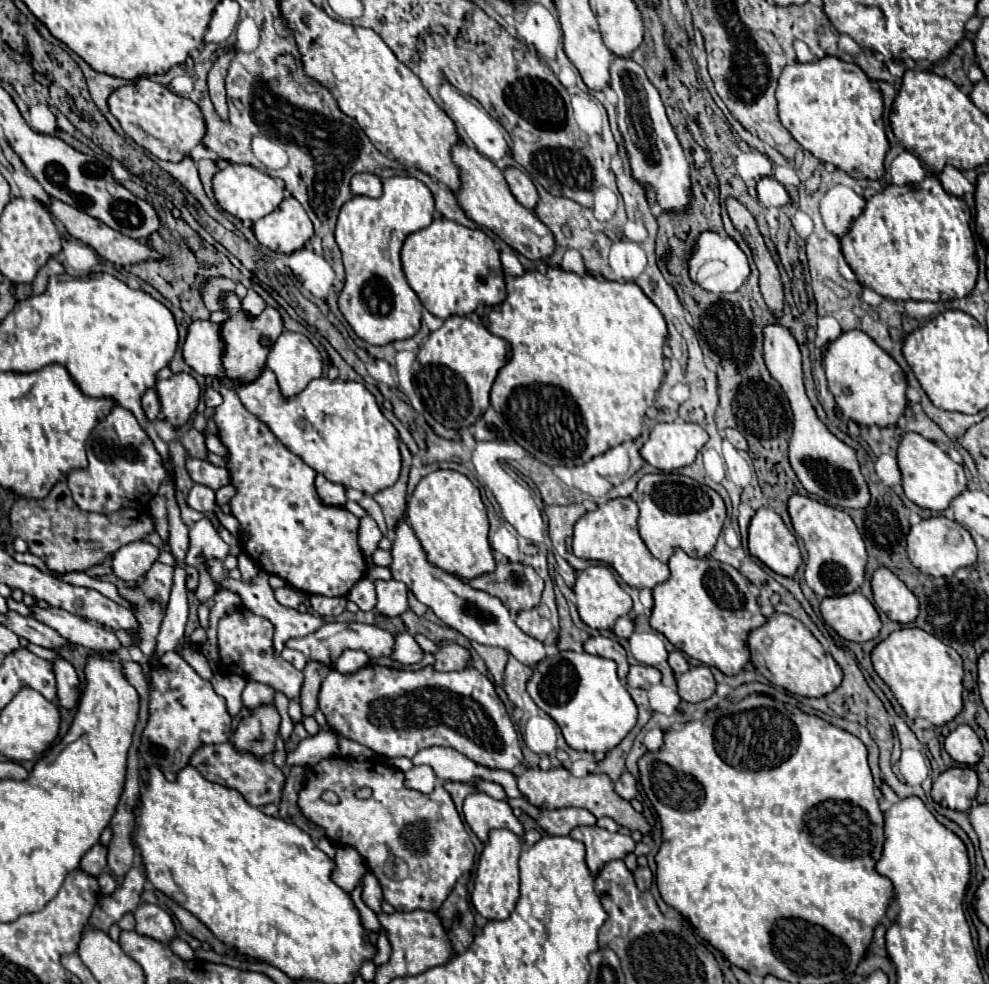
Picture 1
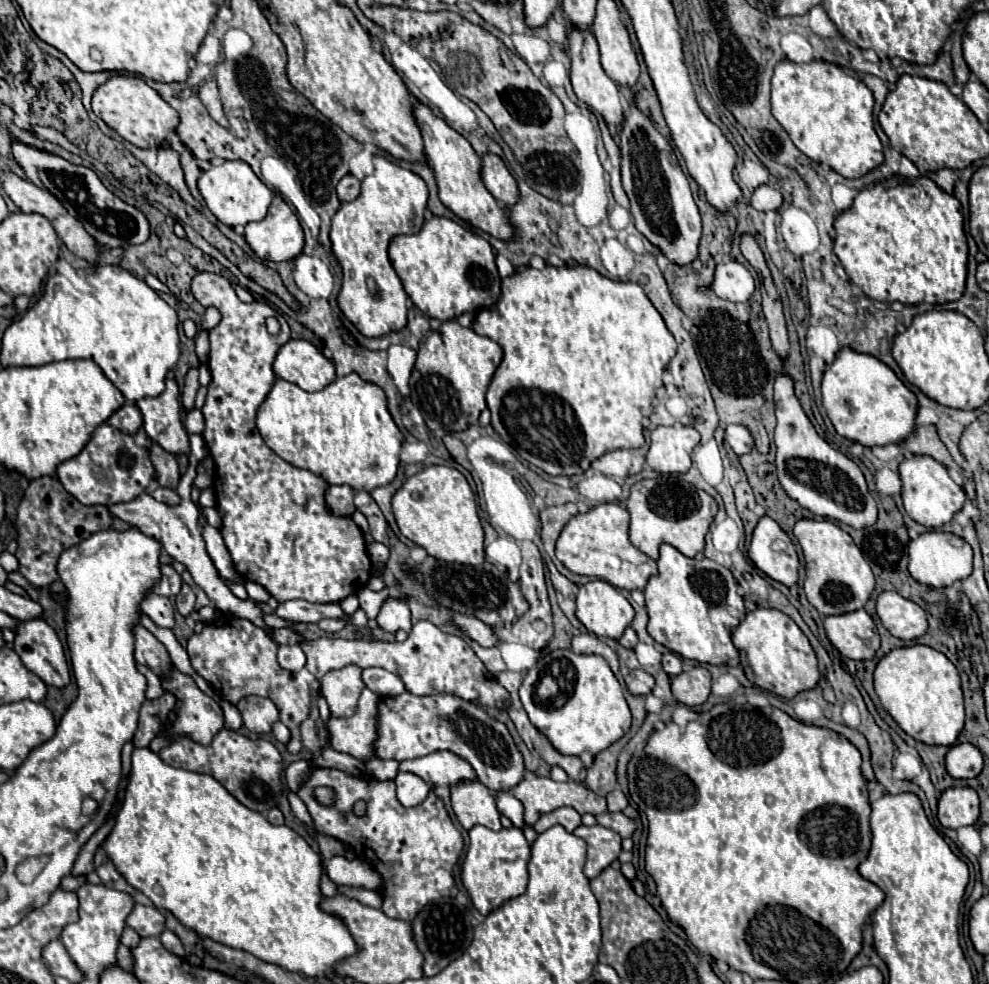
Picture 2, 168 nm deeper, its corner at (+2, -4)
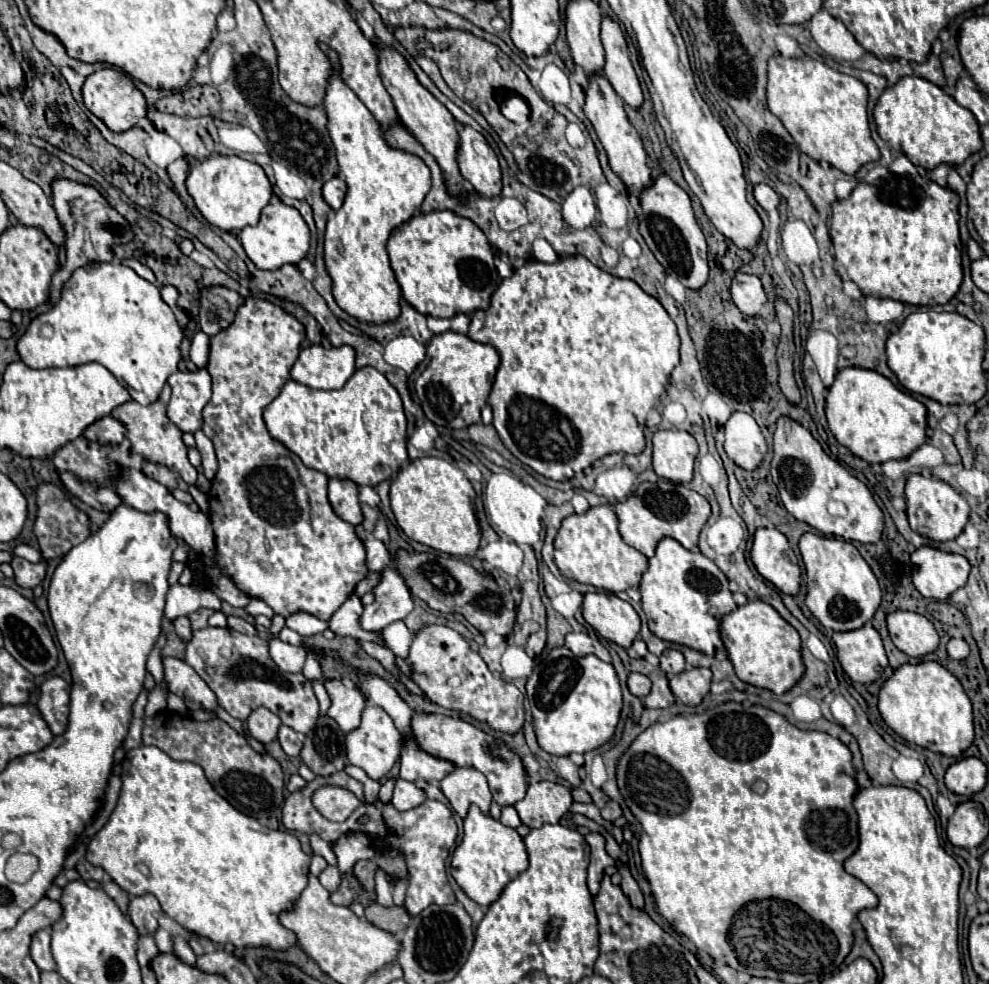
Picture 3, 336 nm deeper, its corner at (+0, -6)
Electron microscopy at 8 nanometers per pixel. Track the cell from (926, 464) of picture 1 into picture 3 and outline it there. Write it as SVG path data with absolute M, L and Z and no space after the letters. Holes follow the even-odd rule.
M910 475L906 481L906 515L910 521L910 527L932 541L952 541L956 539L970 517L970 505L966 499L954 491L948 483L936 479L936 477L924 477L924 475Z

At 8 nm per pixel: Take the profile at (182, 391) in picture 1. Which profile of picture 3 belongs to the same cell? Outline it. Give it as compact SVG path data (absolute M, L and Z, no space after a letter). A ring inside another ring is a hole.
M164 385L160 397L154 403L144 407L136 401L128 401L128 403L116 407L110 413L110 417L114 417L116 421L120 421L126 427L126 437L130 441L130 453L138 453L138 455L142 455L142 459L146 459L150 463L164 465L172 471L178 471L180 477L188 485L194 485L196 483L196 469L190 465L190 461L186 457L188 449L182 441L182 433L180 433L180 429L176 429L176 425L172 425L172 421L168 421L168 415L166 415L168 397L170 397L170 389L168 389L168 385Z

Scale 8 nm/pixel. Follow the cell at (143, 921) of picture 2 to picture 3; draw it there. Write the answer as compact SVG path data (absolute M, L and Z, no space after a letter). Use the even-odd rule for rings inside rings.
M146 893L146 895L138 895L138 897L130 897L128 913L130 913L132 925L136 927L136 931L140 935L152 935L158 927L162 909L160 909L156 897Z

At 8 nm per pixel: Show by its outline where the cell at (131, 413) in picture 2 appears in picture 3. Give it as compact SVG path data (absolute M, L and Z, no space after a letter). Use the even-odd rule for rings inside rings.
M102 417L96 423L92 423L82 435L88 441L116 447L124 439L124 425L120 425L120 421L112 421L112 417Z

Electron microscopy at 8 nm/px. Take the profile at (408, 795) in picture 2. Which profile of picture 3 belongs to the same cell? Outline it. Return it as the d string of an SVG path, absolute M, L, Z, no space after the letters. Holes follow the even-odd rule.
M398 779L396 781L392 805L398 811L410 811L410 809L414 809L416 805L420 805L424 801L426 801L426 795L418 785L414 785L414 783L406 781L406 779Z

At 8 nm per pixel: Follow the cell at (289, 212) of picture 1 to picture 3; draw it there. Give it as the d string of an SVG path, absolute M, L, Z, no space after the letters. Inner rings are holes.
M280 199L270 201L262 209L258 225L244 227L238 233L238 239L240 239L248 259L258 269L278 269L278 267L282 267L286 263L296 265L306 257L306 253L310 249L310 229L306 225L306 221L302 219L302 215L294 207L284 205Z

